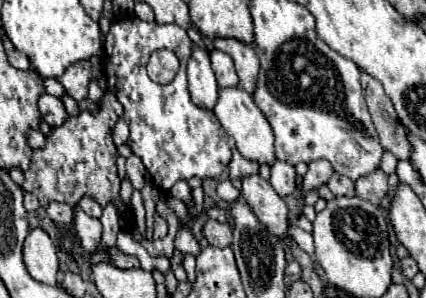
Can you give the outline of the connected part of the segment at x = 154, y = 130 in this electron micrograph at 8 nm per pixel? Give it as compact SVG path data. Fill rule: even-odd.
M136 16L112 22L104 41L108 89L116 94L118 102L124 106L124 120L130 126L128 144L132 146L132 152L144 162L152 184L162 192L170 192L178 180L190 180L194 176L216 178L224 172L232 158L228 134L216 116L208 110L200 110L190 100L186 64L192 48L194 44L184 28L176 24L160 26L156 22L144 22ZM160 48L174 50L180 60L176 82L164 86L152 82L146 74L150 54Z

